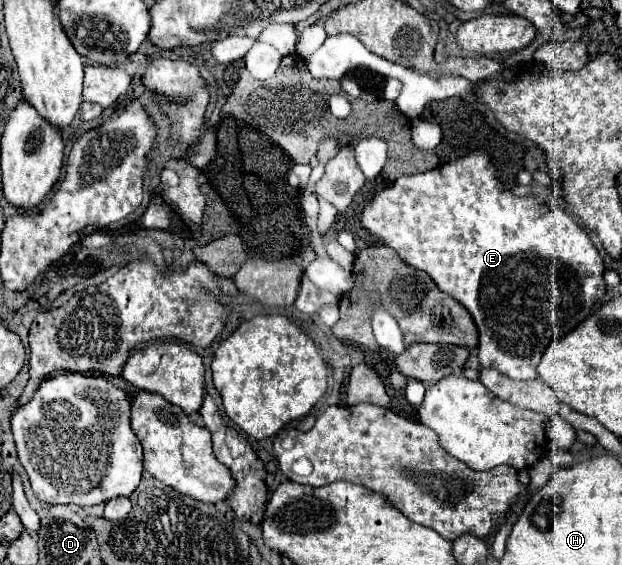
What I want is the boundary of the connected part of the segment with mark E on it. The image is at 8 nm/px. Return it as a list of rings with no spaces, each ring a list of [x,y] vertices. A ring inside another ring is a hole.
[[[471,151],[465,157],[459,157],[457,161],[451,163],[443,163],[431,171],[423,171],[423,173],[411,173],[411,175],[403,175],[397,181],[393,181],[389,187],[381,189],[379,193],[375,193],[373,201],[363,209],[361,213],[361,225],[373,235],[379,237],[383,241],[385,247],[397,251],[397,255],[409,263],[411,267],[417,267],[421,271],[425,271],[435,285],[445,291],[447,295],[451,295],[453,299],[457,299],[471,315],[473,321],[479,329],[479,345],[477,345],[477,357],[481,361],[481,367],[493,367],[497,371],[501,371],[503,375],[517,379],[517,381],[527,381],[527,379],[535,379],[537,377],[537,365],[545,353],[545,349],[561,339],[563,335],[567,335],[569,331],[573,331],[581,321],[585,321],[595,303],[605,295],[605,281],[603,281],[603,257],[599,255],[599,251],[595,249],[589,233],[579,227],[565,211],[555,209],[555,207],[547,207],[543,201],[539,201],[533,195],[527,197],[519,197],[515,195],[511,189],[503,187],[503,181],[499,179],[499,167],[497,161],[493,159],[493,155],[489,151]]]

